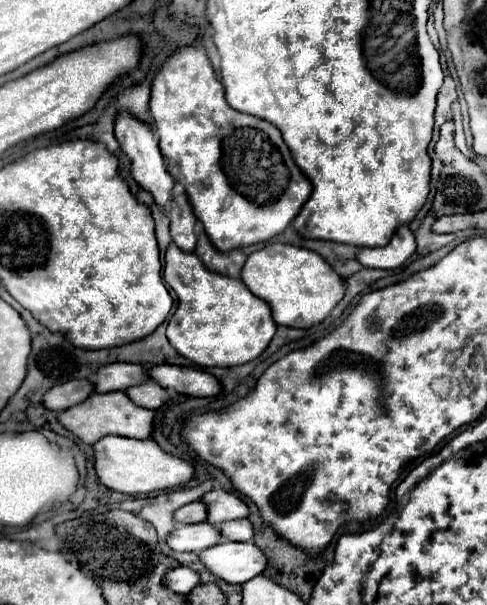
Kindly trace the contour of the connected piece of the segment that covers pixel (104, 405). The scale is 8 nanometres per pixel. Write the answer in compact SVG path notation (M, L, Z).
M122 391L104 393L104 395L94 393L82 405L74 405L74 407L62 411L58 415L58 421L88 445L94 445L96 441L100 441L100 437L106 437L106 435L120 435L120 437L144 441L144 439L150 439L154 433L154 411L138 407Z

